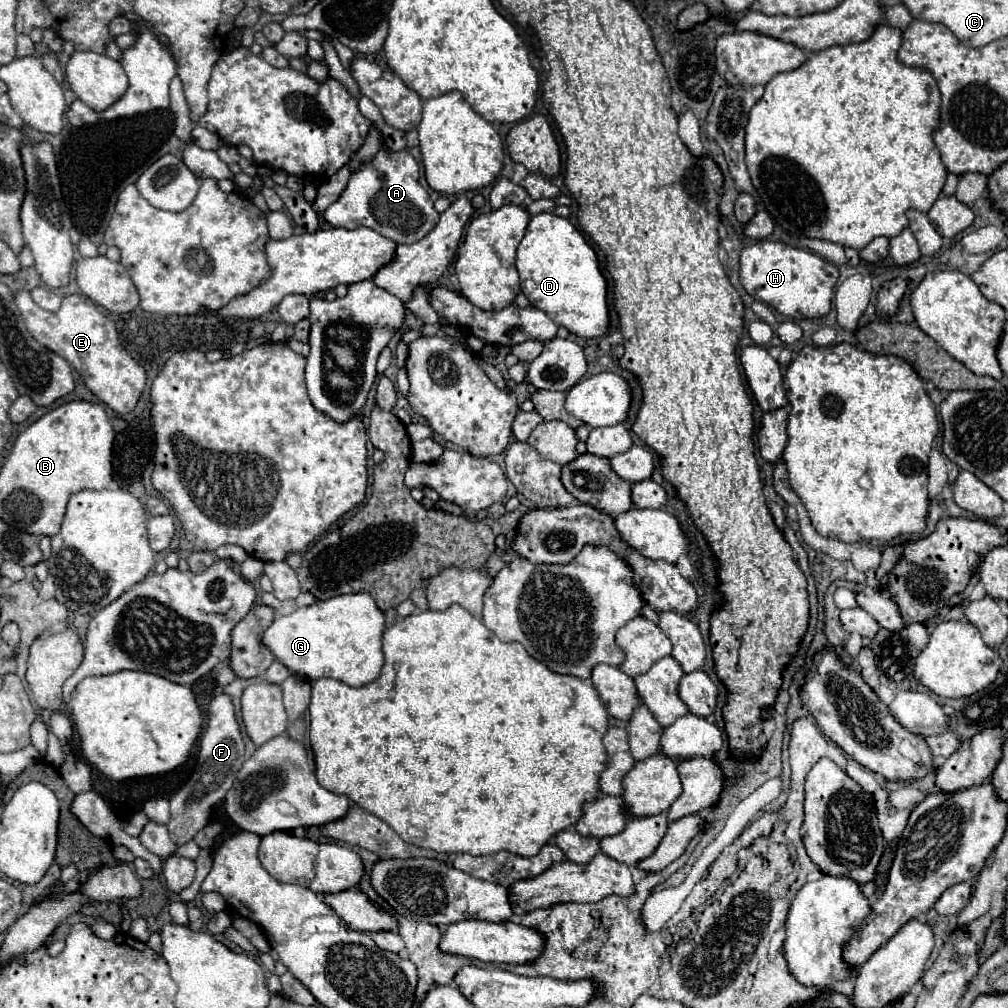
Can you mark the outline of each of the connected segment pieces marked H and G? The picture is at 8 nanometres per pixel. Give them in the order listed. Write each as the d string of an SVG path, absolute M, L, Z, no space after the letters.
M759 240L741 252L741 284L753 298L769 304L789 318L823 318L831 310L833 286L839 270L829 260L787 246L779 240Z
M367 592L319 600L313 606L297 608L289 616L279 616L265 630L263 644L293 674L305 680L335 678L349 686L365 686L379 678L383 668L381 638L385 614Z

